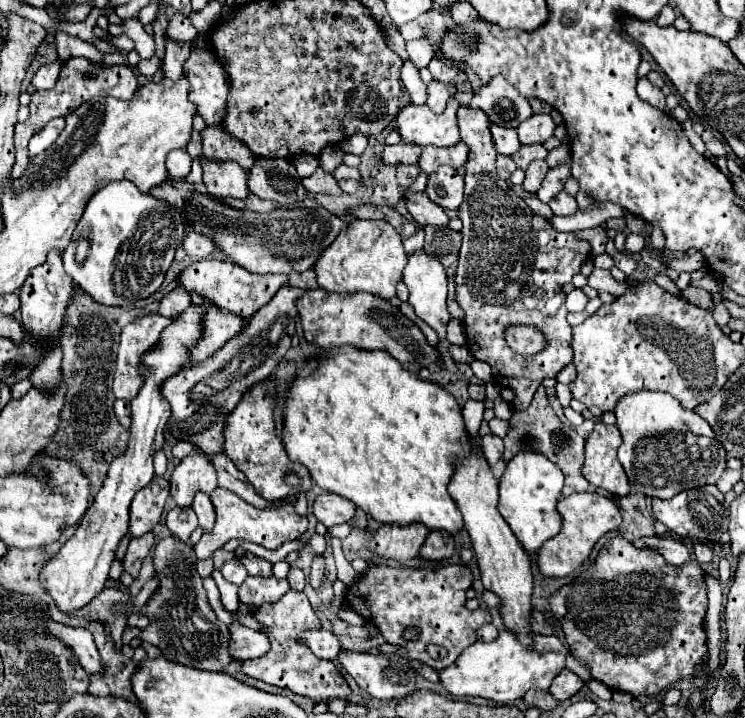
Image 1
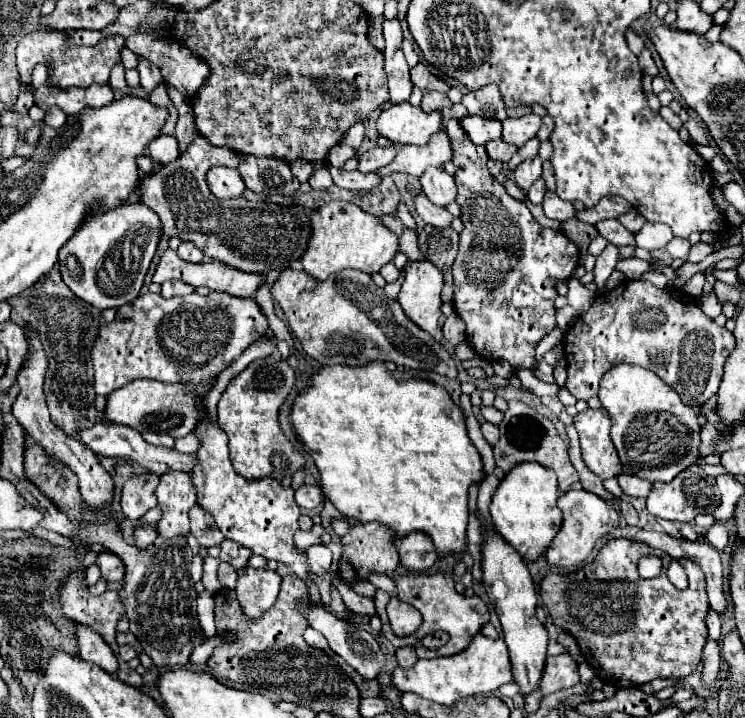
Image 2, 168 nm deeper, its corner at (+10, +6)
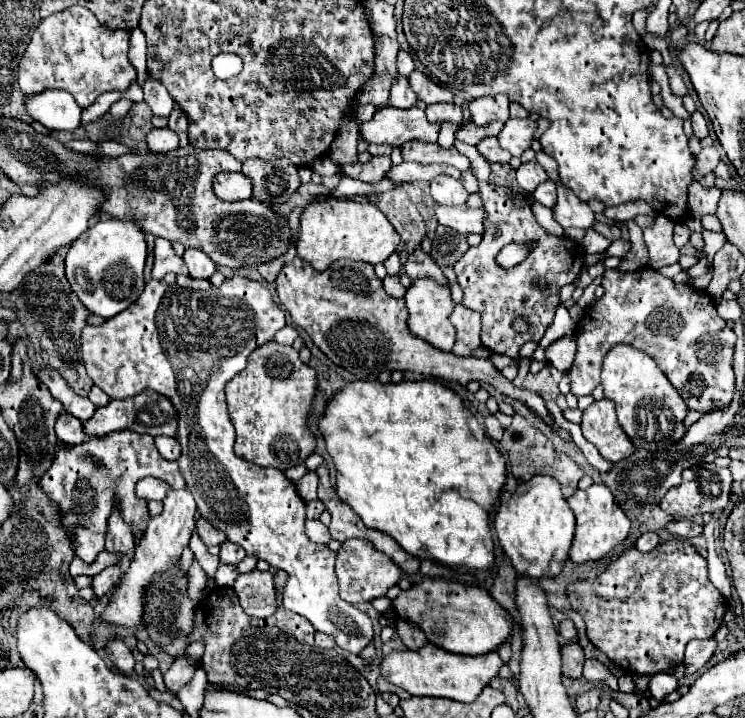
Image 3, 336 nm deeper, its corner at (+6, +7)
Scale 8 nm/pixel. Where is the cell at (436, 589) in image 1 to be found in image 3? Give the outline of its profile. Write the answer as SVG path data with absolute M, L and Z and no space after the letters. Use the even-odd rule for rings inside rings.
M427 578L421 584L403 590L393 606L401 618L419 624L431 644L457 654L477 656L493 652L501 642L507 642L513 632L513 622L509 620L507 610L499 606L485 588Z

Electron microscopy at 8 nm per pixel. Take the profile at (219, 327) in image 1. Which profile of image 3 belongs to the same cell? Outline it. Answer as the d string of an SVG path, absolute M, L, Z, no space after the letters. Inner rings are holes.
M231 276L225 278L221 288L209 288L205 292L149 280L141 298L133 302L129 310L105 320L101 326L85 326L79 348L87 374L109 398L133 398L137 392L151 388L173 402L179 418L175 440L183 450L177 464L197 502L197 510L201 514L235 514L235 542L247 552L247 556L257 556L257 560L265 560L271 568L287 572L283 606L307 618L315 630L333 636L341 648L359 654L373 640L371 618L353 604L341 600L333 568L337 552L329 550L325 544L315 544L305 536L305 502L297 494L295 484L287 480L281 470L257 466L237 458L233 452L235 428L227 412L223 388L245 368L249 354L273 340L275 332L283 326L285 312L275 304L271 292L257 280Z

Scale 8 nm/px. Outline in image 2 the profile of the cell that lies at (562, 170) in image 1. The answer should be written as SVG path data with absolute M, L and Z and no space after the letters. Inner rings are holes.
M537 179L537 181L531 185L531 189L527 191L527 197L529 197L529 201L531 201L531 203L541 205L545 191L547 191L547 189L545 189L545 181L543 181L543 179Z

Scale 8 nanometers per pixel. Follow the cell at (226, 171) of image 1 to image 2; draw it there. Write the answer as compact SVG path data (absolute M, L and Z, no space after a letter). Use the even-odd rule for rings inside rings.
M211 167L211 171L207 173L207 185L211 189L211 193L219 199L233 199L233 197L241 197L245 183L239 175L237 169L231 167Z

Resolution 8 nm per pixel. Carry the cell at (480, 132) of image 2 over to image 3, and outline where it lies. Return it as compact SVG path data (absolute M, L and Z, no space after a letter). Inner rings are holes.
M467 122L465 126L461 126L457 130L457 140L459 142L465 142L465 144L477 144L481 142L483 138L489 138L489 136L497 136L501 132L503 124L501 122L491 122L487 126L477 126L473 122Z

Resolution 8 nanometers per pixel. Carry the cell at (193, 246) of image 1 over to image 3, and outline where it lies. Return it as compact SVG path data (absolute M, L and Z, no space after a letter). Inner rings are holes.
M187 248L185 254L183 254L183 260L185 260L187 268L189 268L191 278L211 278L215 274L215 270L217 270L213 260L205 252L201 252L197 248Z

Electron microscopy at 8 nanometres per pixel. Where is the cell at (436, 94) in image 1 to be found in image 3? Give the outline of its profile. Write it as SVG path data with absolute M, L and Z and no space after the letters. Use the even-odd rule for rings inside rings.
M431 104L427 106L427 120L429 122L451 122L451 124L461 124L463 122L463 112L455 104Z

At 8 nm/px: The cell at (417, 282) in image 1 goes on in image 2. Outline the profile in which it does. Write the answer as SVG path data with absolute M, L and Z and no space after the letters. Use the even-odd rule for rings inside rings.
M425 259L419 263L407 261L403 275L405 281L397 301L401 303L405 315L423 331L441 341L443 339L441 327L445 319L445 315L441 313L443 273Z

